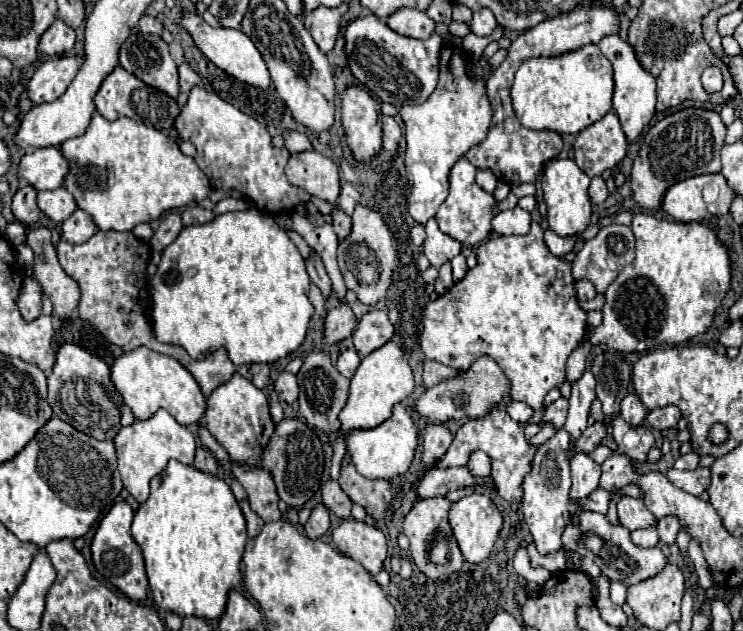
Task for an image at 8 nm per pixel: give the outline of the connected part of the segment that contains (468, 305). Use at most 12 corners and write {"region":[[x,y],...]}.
{"region":[[543,228],[493,236],[425,308],[425,360],[489,356],[539,410],[587,336]]}

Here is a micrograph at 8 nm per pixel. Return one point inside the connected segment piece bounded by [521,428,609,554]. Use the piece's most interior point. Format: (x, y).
(547, 507)

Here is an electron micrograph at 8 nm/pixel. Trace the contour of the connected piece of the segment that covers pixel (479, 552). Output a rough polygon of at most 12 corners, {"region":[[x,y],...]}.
{"region":[[487,494],[453,504],[449,522],[463,558],[483,562],[503,528]]}

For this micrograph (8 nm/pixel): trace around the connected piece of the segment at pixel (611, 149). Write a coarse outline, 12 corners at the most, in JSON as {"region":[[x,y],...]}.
{"region":[[615,112],[579,132],[575,162],[591,178],[615,168],[627,138]]}

